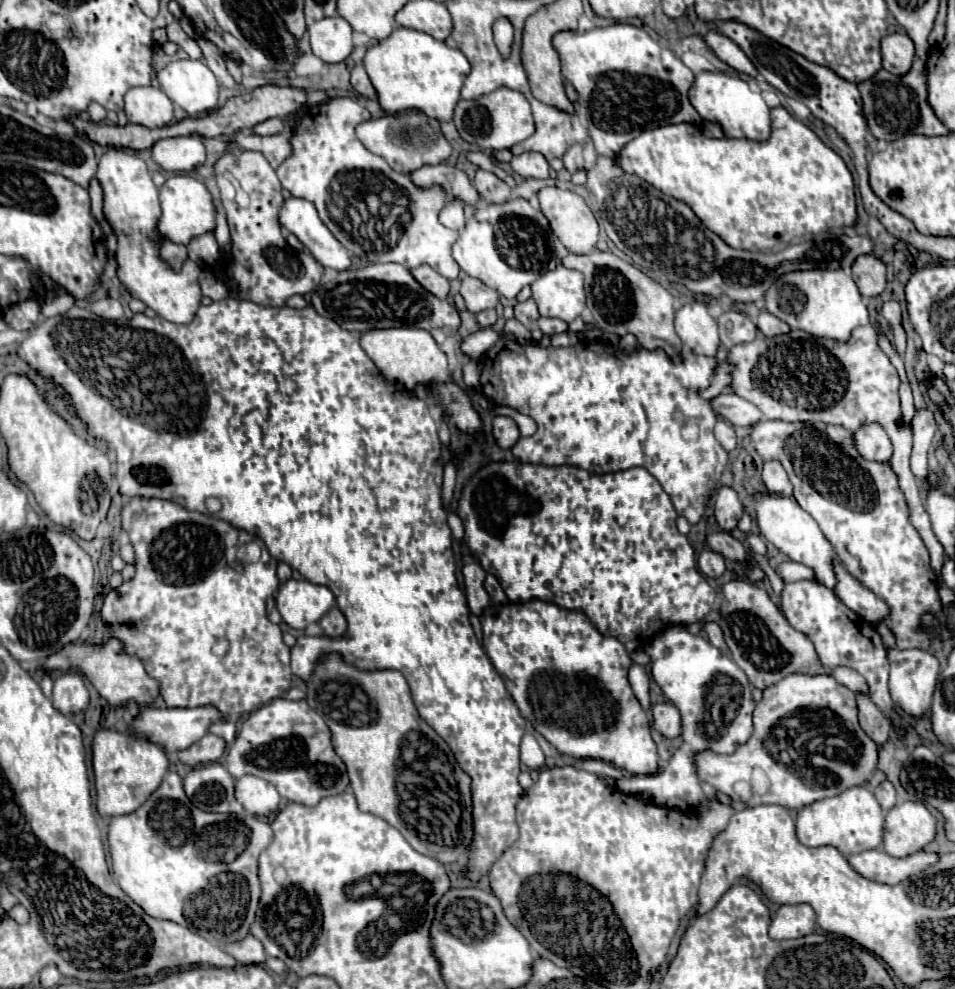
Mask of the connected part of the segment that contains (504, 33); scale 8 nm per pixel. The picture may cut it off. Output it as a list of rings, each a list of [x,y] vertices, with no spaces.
[[[498,19],[494,23],[494,41],[498,45],[498,51],[502,55],[510,53],[510,45],[512,45],[512,25],[508,23],[508,19]]]

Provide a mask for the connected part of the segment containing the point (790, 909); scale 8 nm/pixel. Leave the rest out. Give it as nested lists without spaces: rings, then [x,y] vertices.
[[[782,905],[770,923],[770,937],[796,939],[810,935],[816,929],[816,913],[810,905]]]

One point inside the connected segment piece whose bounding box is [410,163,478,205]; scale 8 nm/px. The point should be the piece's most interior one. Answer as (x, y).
(456, 182)

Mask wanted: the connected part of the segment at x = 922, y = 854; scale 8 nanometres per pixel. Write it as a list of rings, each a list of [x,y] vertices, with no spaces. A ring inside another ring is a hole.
[[[870,849],[870,851],[850,855],[848,861],[866,879],[872,879],[876,883],[896,885],[896,883],[908,879],[910,875],[916,875],[916,873],[928,869],[930,865],[934,865],[938,861],[938,855],[930,853],[930,851],[918,851],[908,857],[898,859],[898,857],[888,855],[882,849]]]

